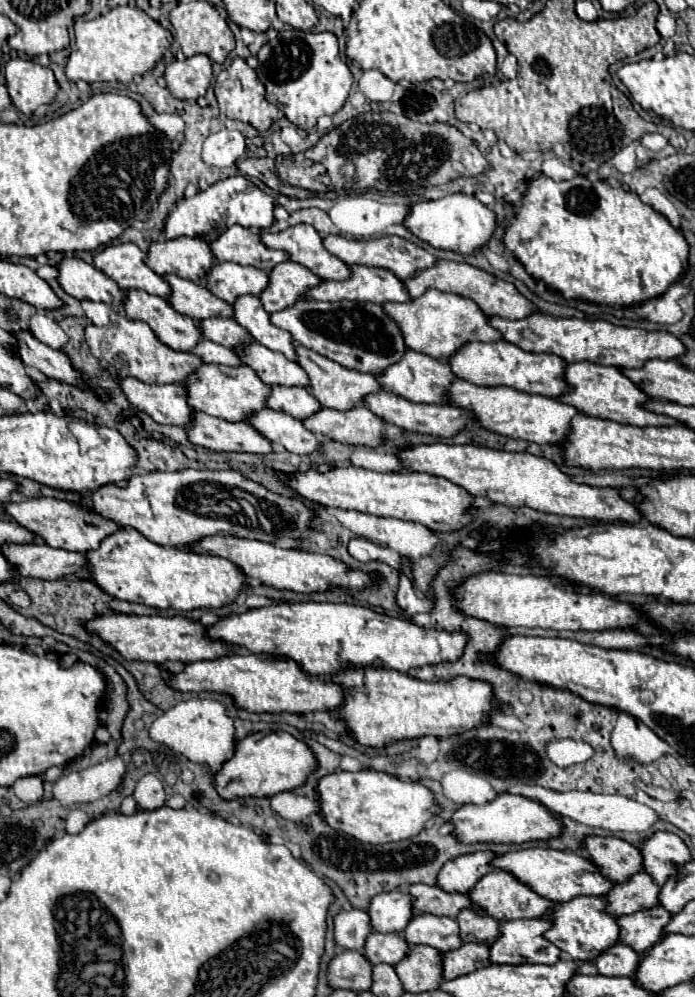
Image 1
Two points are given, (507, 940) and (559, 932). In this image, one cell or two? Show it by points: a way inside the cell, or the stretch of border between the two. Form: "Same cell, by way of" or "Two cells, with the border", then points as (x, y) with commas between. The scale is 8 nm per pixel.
Two cells, with the border (544, 918), (550, 922), (550, 928), (546, 929), (544, 937), (558, 947), (558, 949), (561, 949), (563, 955)

